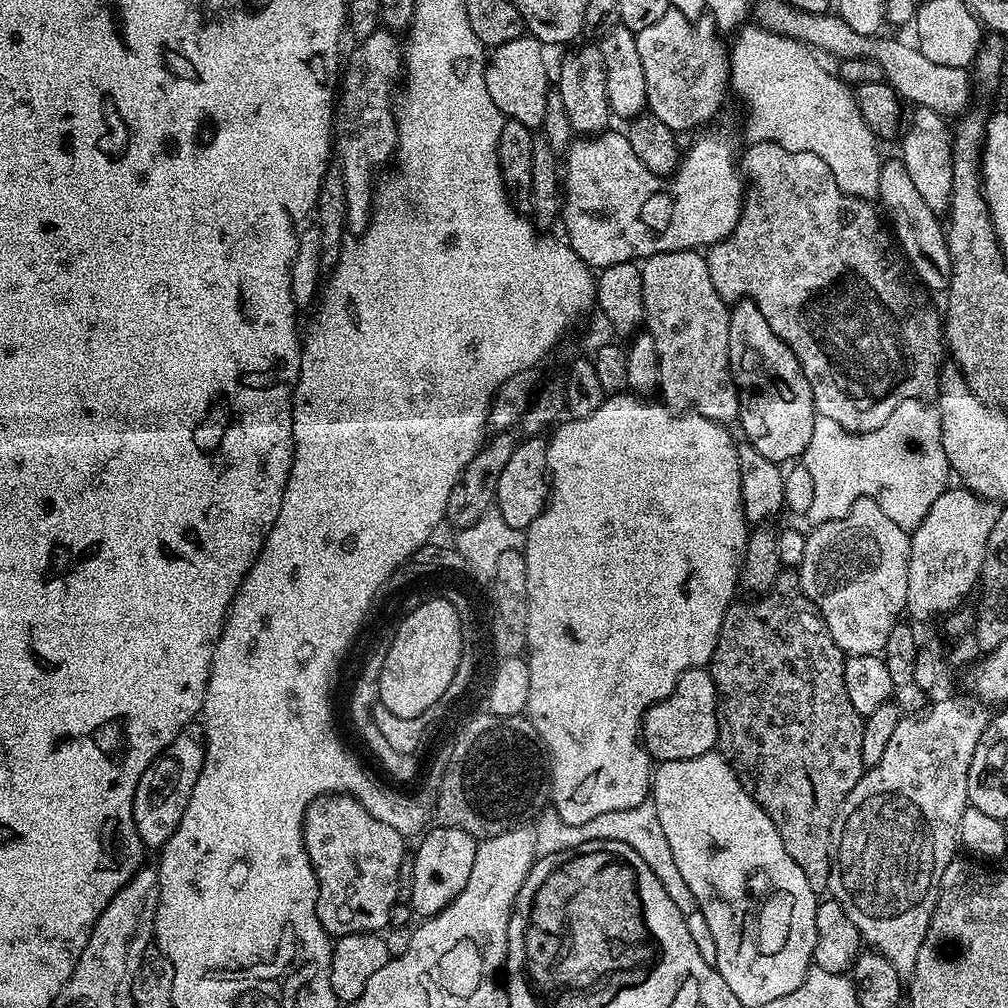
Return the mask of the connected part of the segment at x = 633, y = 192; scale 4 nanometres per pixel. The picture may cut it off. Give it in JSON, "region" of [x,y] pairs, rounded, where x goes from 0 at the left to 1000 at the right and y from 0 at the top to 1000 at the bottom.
{"region":[[[599,129],[586,137],[568,138],[562,152],[563,167],[562,163],[558,175],[558,222],[560,218],[560,226],[563,229],[562,238],[584,266],[594,268],[642,255],[645,250],[643,234],[647,234],[646,245],[650,249],[682,250],[711,242],[724,233],[734,218],[740,183],[732,166],[732,147],[730,151],[720,132],[702,131],[692,136],[681,147],[670,171],[654,175],[633,161],[633,153],[625,149],[625,141],[618,130],[605,130]]]}

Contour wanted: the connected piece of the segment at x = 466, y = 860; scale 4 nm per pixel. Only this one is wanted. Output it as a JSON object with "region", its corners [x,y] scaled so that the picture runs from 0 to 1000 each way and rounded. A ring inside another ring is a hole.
{"region":[[[433,819],[422,824],[417,835],[413,846],[408,850],[411,855],[411,883],[407,897],[418,910],[424,911],[438,904],[462,879],[466,863],[470,863],[470,847],[474,834],[457,821]]]}

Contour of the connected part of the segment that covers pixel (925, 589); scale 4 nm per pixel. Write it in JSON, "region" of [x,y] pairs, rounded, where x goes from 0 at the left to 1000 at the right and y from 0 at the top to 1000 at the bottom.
{"region":[[[954,482],[938,485],[923,502],[923,509],[903,532],[898,606],[906,616],[921,615],[947,604],[953,593],[967,584],[990,508],[991,503],[985,497],[973,496]]]}

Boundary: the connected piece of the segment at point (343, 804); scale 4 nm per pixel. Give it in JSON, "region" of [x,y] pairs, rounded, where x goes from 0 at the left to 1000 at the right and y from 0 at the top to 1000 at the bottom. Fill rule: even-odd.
{"region":[[[322,788],[310,795],[302,809],[302,838],[317,880],[313,896],[315,911],[326,930],[336,931],[352,925],[376,926],[386,920],[387,903],[394,895],[395,861],[403,852],[401,837],[400,827],[368,810],[348,788]]]}

